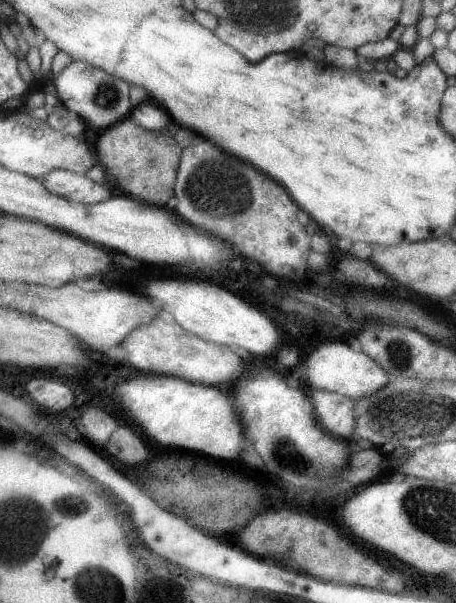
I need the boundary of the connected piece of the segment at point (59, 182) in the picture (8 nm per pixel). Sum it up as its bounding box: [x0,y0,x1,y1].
[42,169,113,204]

